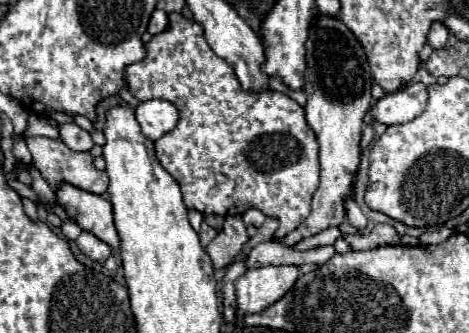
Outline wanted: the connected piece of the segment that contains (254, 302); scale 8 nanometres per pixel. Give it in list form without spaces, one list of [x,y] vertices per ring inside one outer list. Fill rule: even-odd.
[[[269,265],[245,271],[237,281],[237,307],[241,315],[259,313],[279,301],[299,279],[297,265]]]

